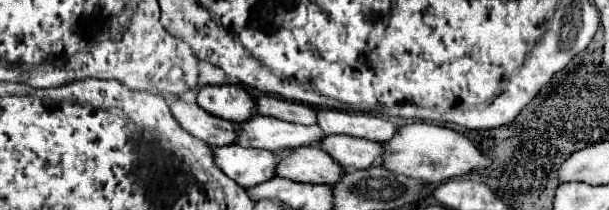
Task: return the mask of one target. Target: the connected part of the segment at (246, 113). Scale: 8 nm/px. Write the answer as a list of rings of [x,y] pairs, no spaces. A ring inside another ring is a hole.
[[[240,84],[202,86],[198,90],[196,104],[230,122],[244,122],[254,114],[254,98]]]

